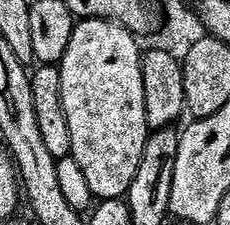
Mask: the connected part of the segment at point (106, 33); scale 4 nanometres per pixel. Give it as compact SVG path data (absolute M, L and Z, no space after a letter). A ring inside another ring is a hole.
M78 19L72 29L72 37L68 37L68 49L64 49L61 63L57 64L60 73L60 97L64 105L64 117L68 117L68 133L70 134L69 155L80 165L84 178L88 181L88 189L95 200L121 199L132 185L132 177L136 177L136 169L140 165L140 157L144 153L148 128L146 126L146 106L144 105L144 81L142 80L143 52L138 51L135 32L129 31L123 23L114 19Z

